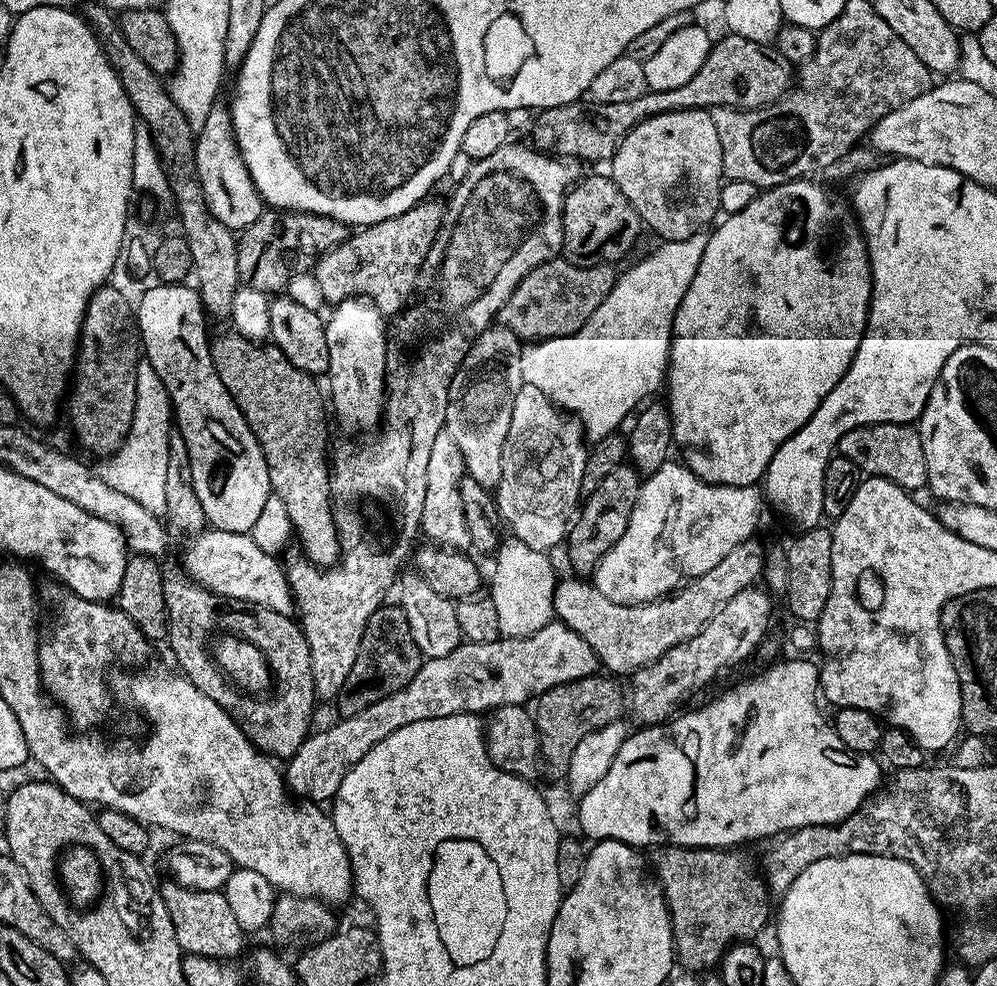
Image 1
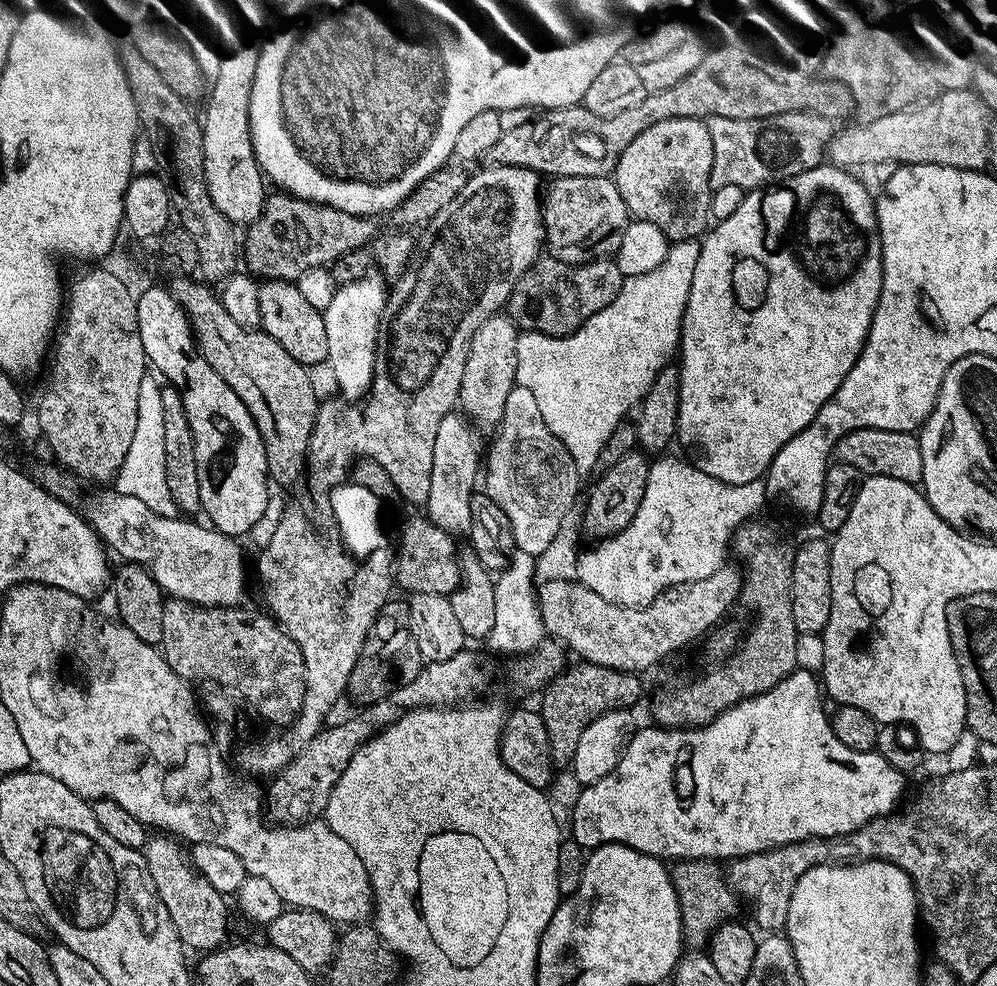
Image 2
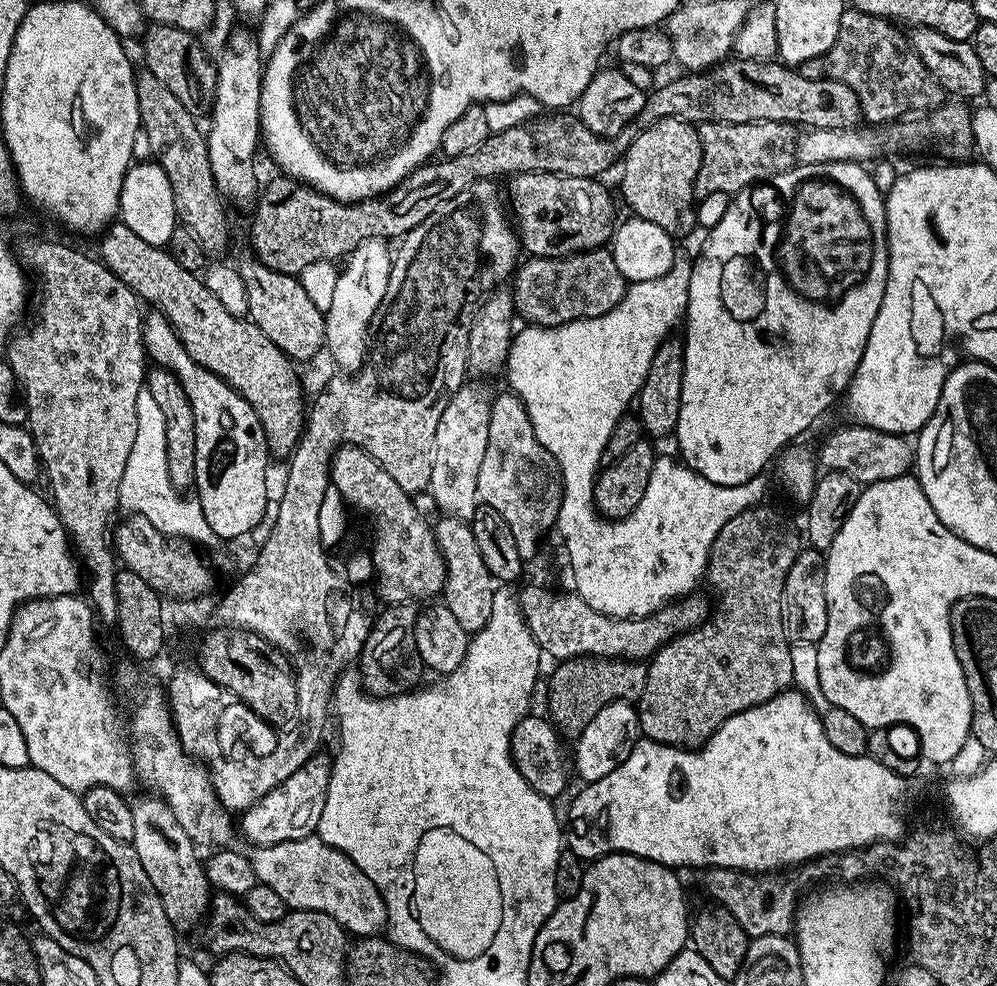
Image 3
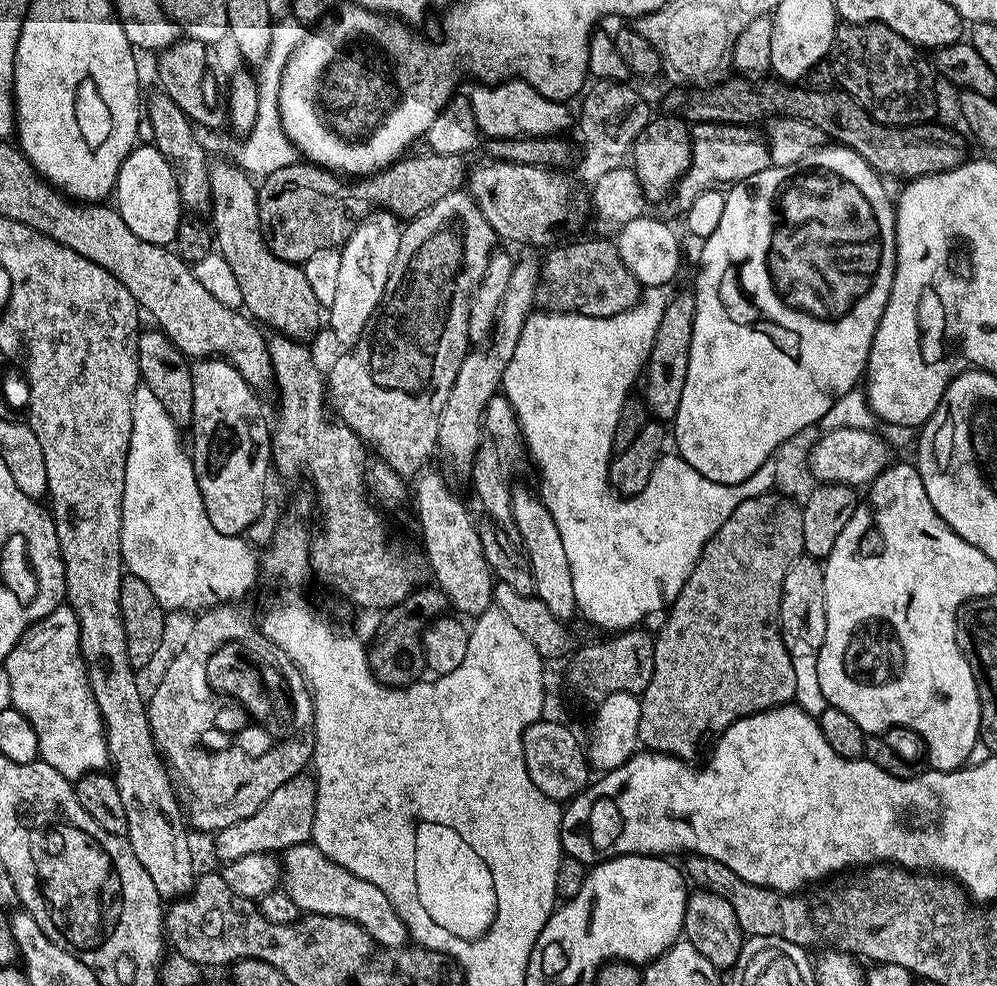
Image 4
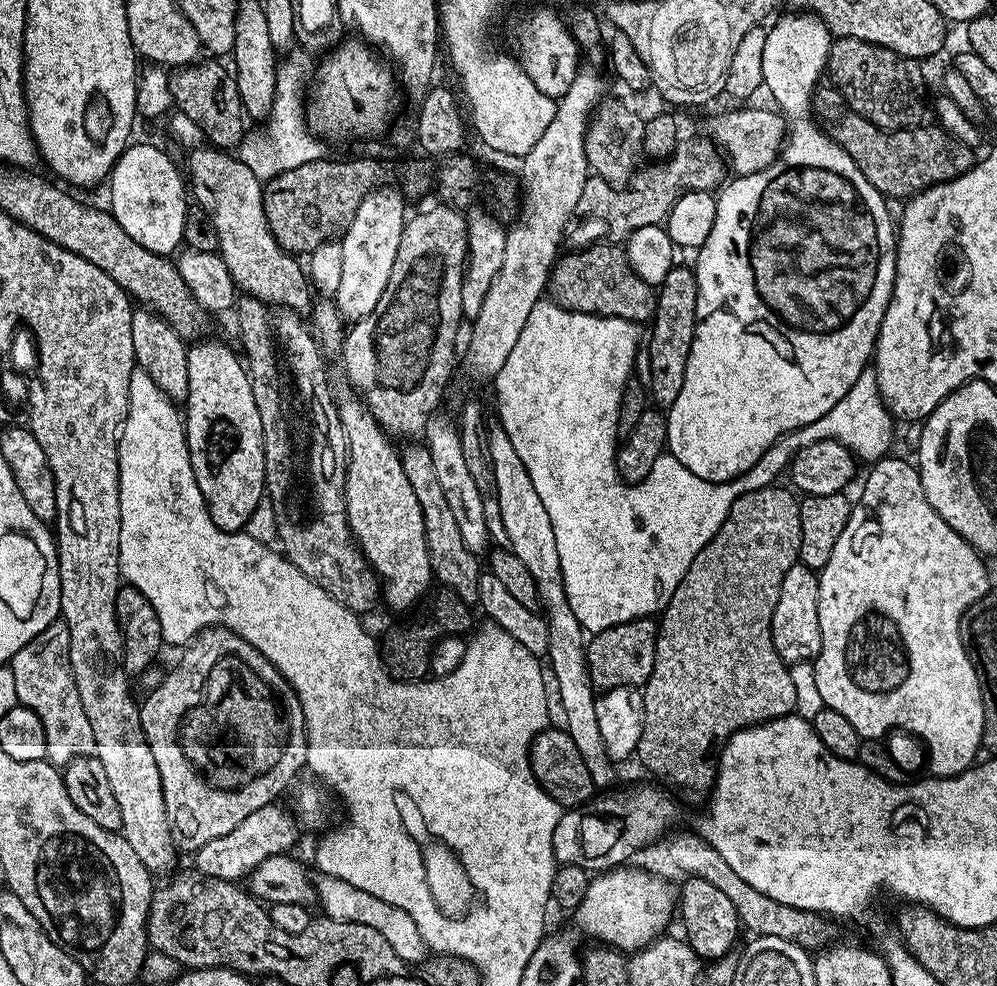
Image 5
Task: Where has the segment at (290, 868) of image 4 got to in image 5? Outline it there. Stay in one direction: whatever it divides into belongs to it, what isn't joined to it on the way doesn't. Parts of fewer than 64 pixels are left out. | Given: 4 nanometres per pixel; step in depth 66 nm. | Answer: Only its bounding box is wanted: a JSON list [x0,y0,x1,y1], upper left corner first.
[314,874,429,966]

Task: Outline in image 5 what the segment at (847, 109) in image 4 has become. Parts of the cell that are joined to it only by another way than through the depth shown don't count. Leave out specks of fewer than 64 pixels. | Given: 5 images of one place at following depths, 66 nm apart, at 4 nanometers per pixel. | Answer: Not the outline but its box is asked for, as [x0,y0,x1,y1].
[830,114,978,201]

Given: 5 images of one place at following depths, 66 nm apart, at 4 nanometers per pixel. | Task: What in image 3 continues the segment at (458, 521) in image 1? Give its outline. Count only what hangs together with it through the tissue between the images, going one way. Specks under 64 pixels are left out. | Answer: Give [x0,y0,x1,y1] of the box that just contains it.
[428,382,492,521]

